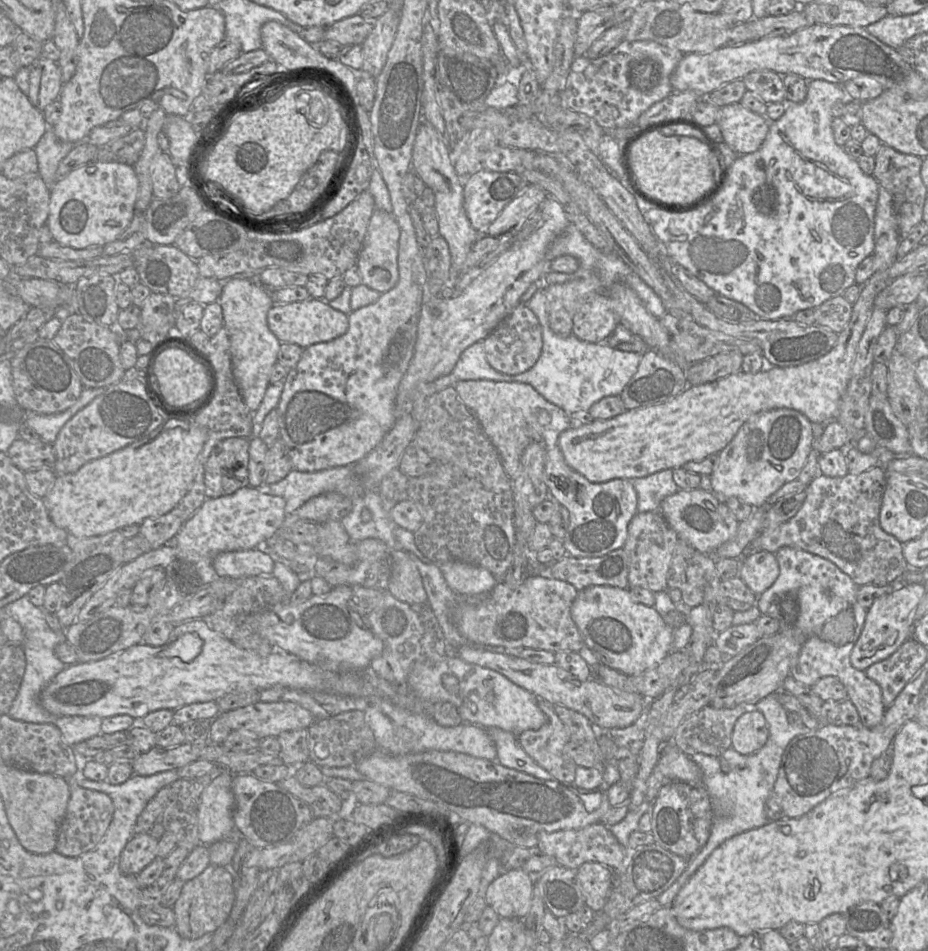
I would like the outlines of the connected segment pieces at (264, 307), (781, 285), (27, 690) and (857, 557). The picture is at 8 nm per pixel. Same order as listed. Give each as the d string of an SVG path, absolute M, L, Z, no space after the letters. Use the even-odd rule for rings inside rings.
M235 276L223 282L222 293L218 299L223 310L224 327L230 339L233 377L245 404L253 412L258 410L270 385L270 374L273 365L277 363L277 356L281 346L281 342L271 332L267 323L268 311L275 305L270 290L276 289L267 289L259 282L254 282L250 278Z
M824 80L808 82L805 100L801 103L786 103L785 113L778 120L770 122L769 132L761 147L753 153L739 155L725 169L723 180L713 194L706 194L698 205L683 213L666 212L654 207L641 211L671 259L703 281L716 294L743 304L761 319L789 319L799 311L816 309L825 301L841 296L848 287L855 283L859 264L874 253L875 213L880 189L876 179L864 174L856 160L846 155L834 141L831 126L834 119L832 109L836 104L847 104L852 101L855 100L838 84Z
M26 596L7 604L3 607L3 610L5 614L15 619L24 630L25 638L22 649L26 658L25 673L18 694L7 715L15 720L24 722L36 724L53 723L55 714L48 712L41 705L40 695L52 679L67 666L56 657L54 652L57 645L66 642L65 629L63 627L62 631L52 630L45 619L43 608L32 604Z
M875 466L859 474L847 474L843 477L820 475L807 487L807 497L798 513L773 530L760 532L750 544L753 551L776 553L785 546L799 548L821 556L834 563L857 585L884 586L900 582L902 575L909 569L903 556L902 543L885 532L879 521L882 497L887 483L887 470Z

